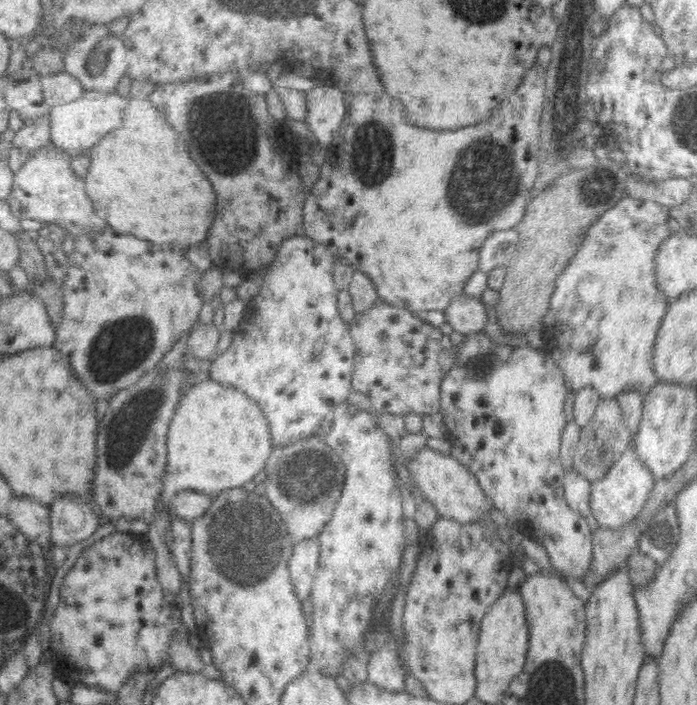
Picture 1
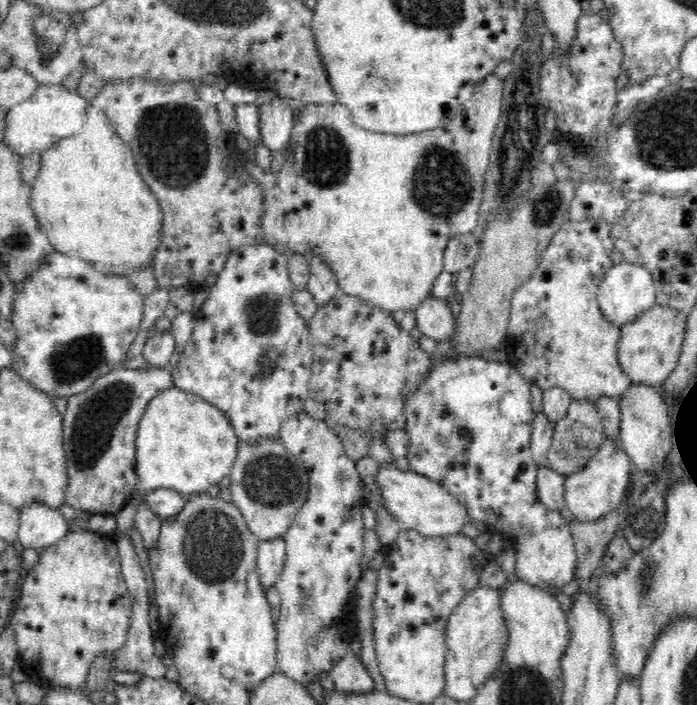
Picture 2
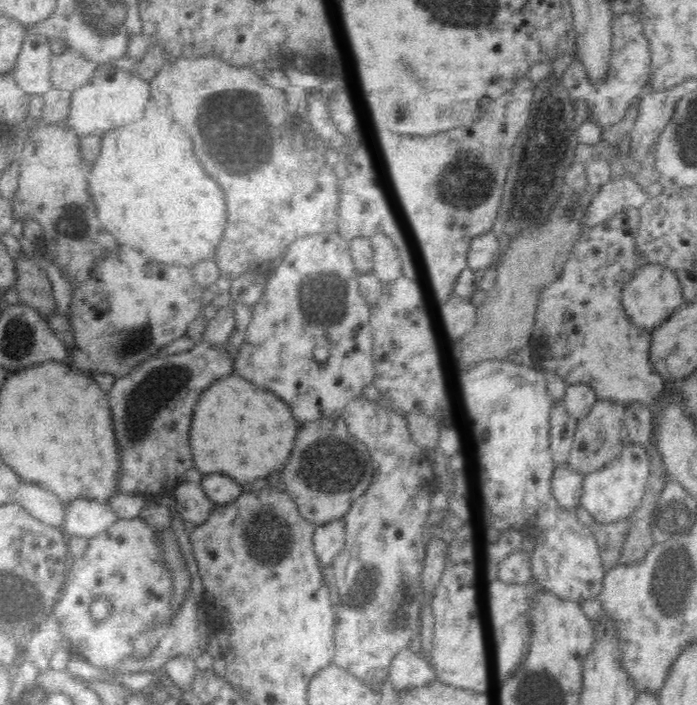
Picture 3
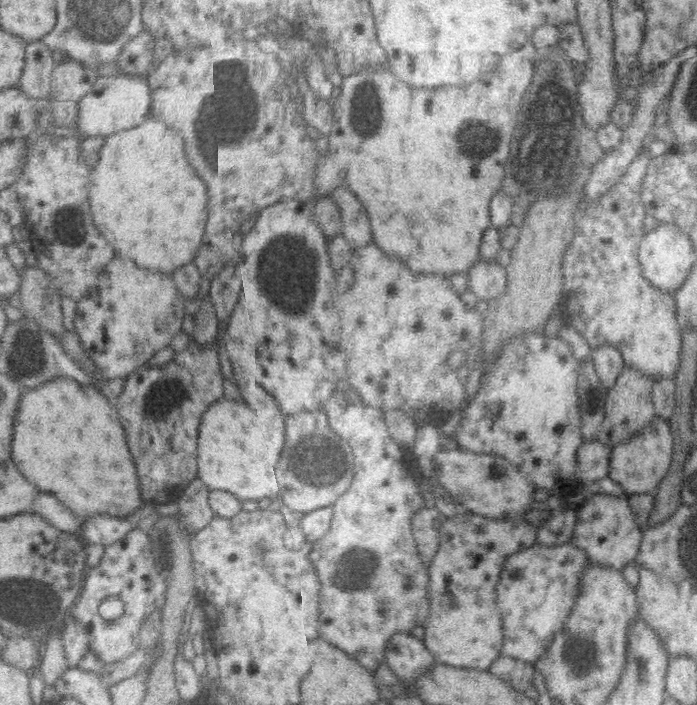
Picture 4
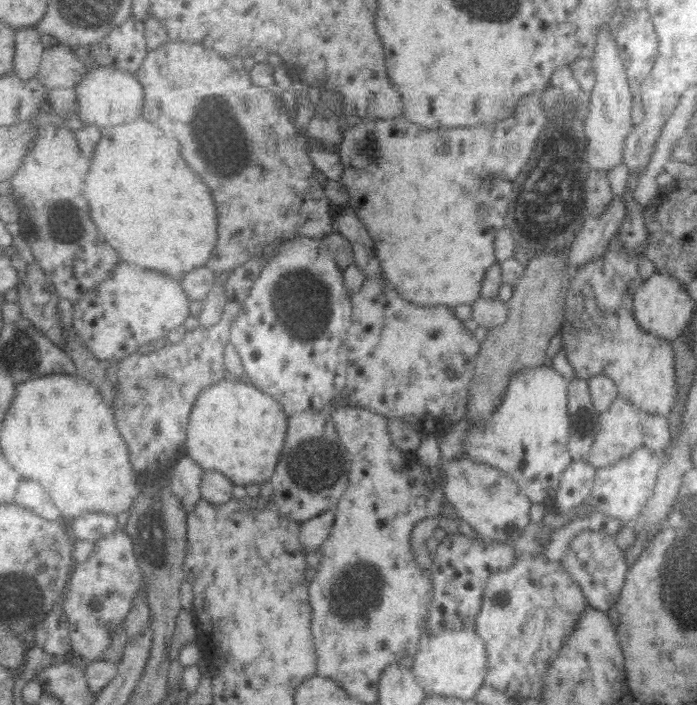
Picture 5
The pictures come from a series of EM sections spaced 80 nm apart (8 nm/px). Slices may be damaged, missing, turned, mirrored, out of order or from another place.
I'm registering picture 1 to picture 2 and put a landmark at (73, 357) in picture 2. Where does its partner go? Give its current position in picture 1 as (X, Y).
(124, 341)

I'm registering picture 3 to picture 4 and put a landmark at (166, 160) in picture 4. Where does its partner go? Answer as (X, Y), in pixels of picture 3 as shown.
(176, 158)

